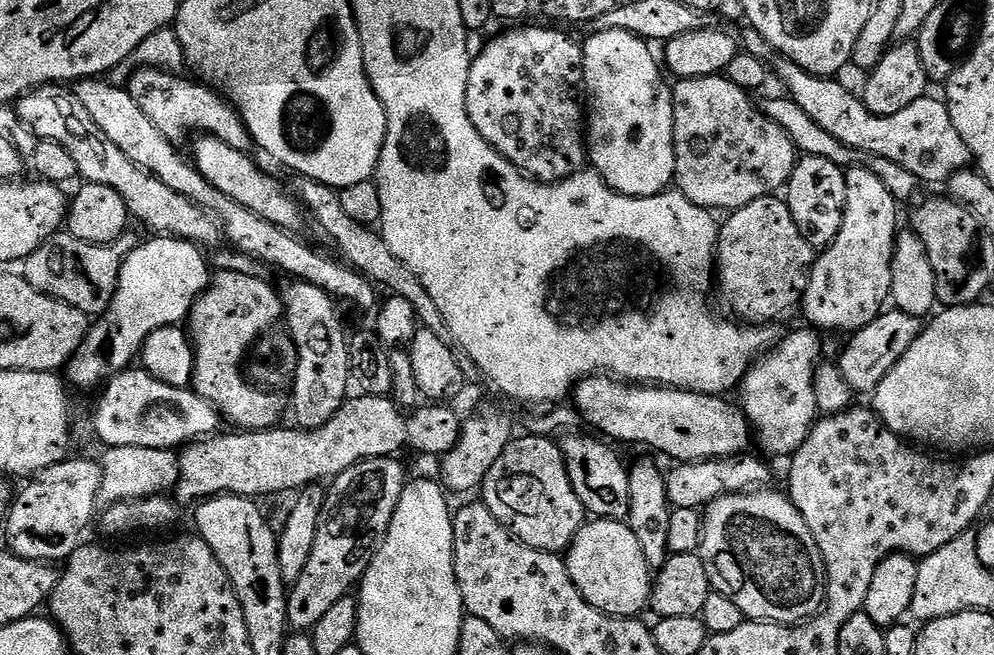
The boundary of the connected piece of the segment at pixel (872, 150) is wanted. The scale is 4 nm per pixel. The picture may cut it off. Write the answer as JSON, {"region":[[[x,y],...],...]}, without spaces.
{"region":[[[780,58],[777,61],[776,68],[774,64],[774,76],[775,79],[777,76],[784,83],[785,90],[783,91],[786,96],[797,103],[822,130],[826,130],[831,137],[836,138],[846,147],[853,148],[854,151],[861,154],[890,159],[914,174],[925,185],[926,183],[943,185],[951,176],[958,174],[973,163],[972,151],[968,149],[966,142],[962,142],[962,134],[958,134],[958,130],[954,126],[954,118],[950,118],[950,110],[943,99],[935,100],[935,95],[929,94],[923,96],[918,102],[906,106],[906,110],[898,110],[898,114],[874,116],[864,104],[863,99],[857,93],[855,96],[854,93],[847,92],[839,84],[839,79],[810,74],[806,70],[802,70],[802,66],[798,66],[793,60]]]}

